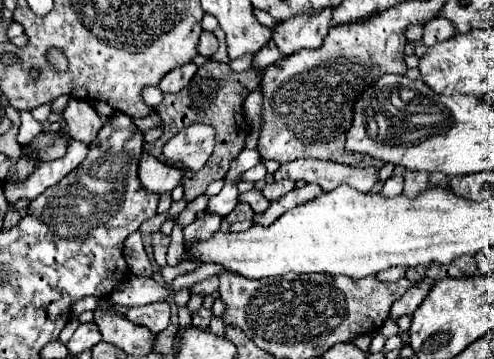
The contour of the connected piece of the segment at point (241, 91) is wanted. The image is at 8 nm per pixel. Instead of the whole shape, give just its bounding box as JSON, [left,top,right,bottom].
[145,61,261,201]

